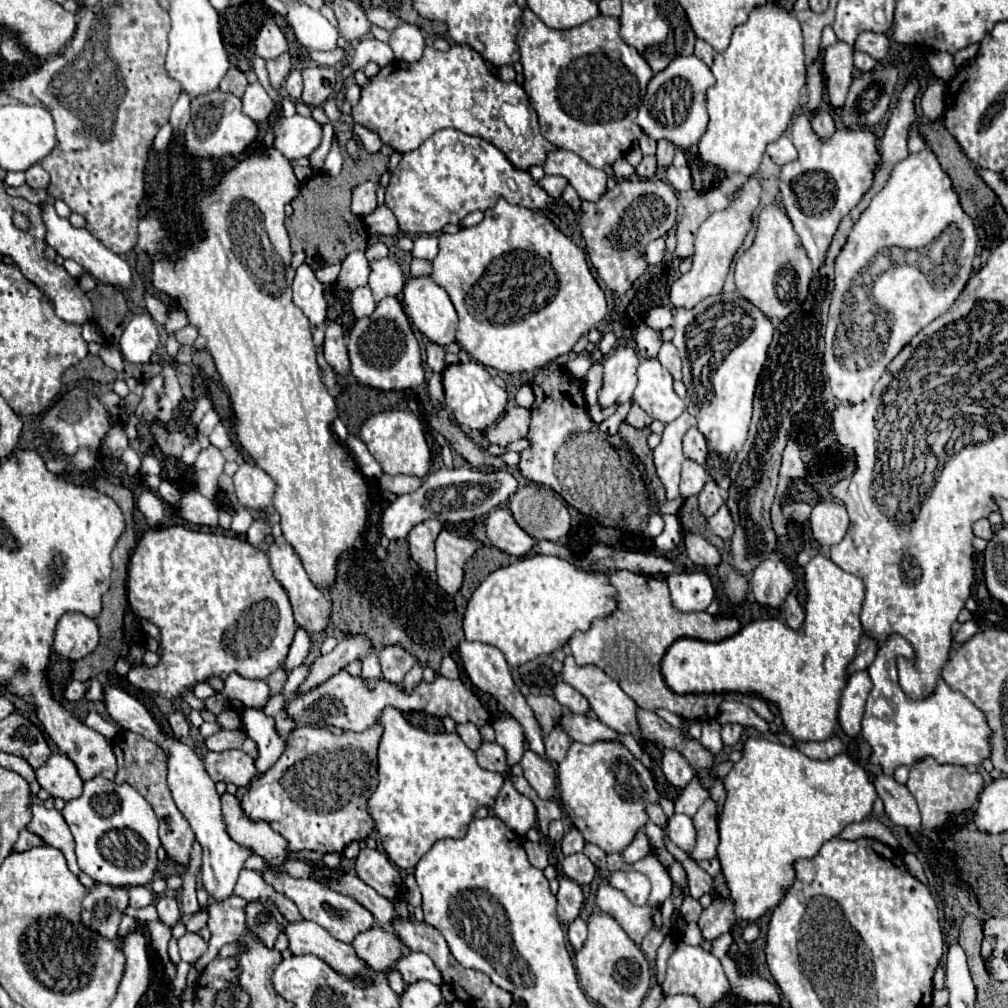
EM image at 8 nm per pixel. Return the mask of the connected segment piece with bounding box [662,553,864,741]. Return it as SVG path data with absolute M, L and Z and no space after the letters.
M818 553L804 567L804 587L806 617L798 631L790 629L780 619L762 619L752 621L736 635L720 643L700 643L700 639L678 639L662 659L662 675L668 687L676 693L756 691L756 695L764 695L764 699L774 701L778 705L782 723L796 741L828 739L838 719L840 697L848 681L848 665L854 661L858 639L862 635L860 607L864 601L864 583L860 577L840 569L832 559Z

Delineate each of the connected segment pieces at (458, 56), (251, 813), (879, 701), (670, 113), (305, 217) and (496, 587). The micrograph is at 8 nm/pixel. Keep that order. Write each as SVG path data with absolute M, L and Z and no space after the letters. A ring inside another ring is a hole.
M454 43L448 51L426 47L420 61L416 63L392 61L384 65L374 77L370 77L368 83L360 87L360 99L352 107L352 119L358 125L364 125L366 129L378 133L382 143L390 145L398 153L414 151L432 133L444 127L452 127L456 131L462 131L466 135L474 135L492 143L506 155L506 159L516 169L528 171L532 165L542 165L546 159L546 153L552 151L554 147L542 137L537 115L530 107L526 92L523 88L514 89L514 87L522 86L516 82L504 83L502 79L494 77L486 61L480 57L480 53L468 45Z
M380 723L368 727L362 733L344 731L342 735L334 735L322 727L296 727L286 737L286 749L280 759L258 779L254 779L240 801L242 811L250 821L266 821L276 833L280 833L288 841L288 851L320 851L320 853L342 853L344 847L352 841L366 839L374 821L368 815L366 803L376 791L378 783L378 763L376 751L382 737Z
M890 635L880 643L876 659L866 669L870 679L872 679L872 685L874 685L870 695L868 695L868 701L866 701L866 711L864 711L864 717L862 717L862 733L860 733L872 749L872 753L868 757L868 763L870 765L880 765L884 775L894 775L894 771L900 765L912 767L914 763L918 763L926 757L932 757L942 765L944 763L948 763L948 765L980 765L984 759L988 759L988 755L990 755L990 747L988 747L990 731L988 731L988 723L984 719L984 713L980 709L976 709L964 697L964 693L950 689L944 683L942 677L938 679L936 689L928 697L910 699L898 683L898 667L896 667L898 659L896 657L904 657L908 661L914 661L914 647L904 637Z
M694 55L674 59L664 71L656 73L646 89L644 101L638 109L636 125L654 141L670 141L676 149L690 149L700 141L708 127L706 91L716 83L712 71L702 59Z
M382 149L374 155L362 151L362 157L358 161L352 161L344 153L344 167L340 175L328 177L324 173L316 173L310 177L302 189L296 201L292 201L294 215L288 219L288 235L293 253L305 251L307 256L319 256L324 261L323 266L332 265L338 260L343 260L352 251L366 251L368 249L368 229L364 225L364 219L354 215L350 211L350 193L356 185L372 179L372 175L382 175L388 169L388 149ZM328 231L328 241L326 245L318 243L316 233Z
M530 557L524 561L512 559L508 567L500 567L490 573L480 587L472 593L464 613L464 633L468 641L480 641L498 647L510 667L520 667L542 653L552 653L566 645L574 631L586 631L594 617L604 617L616 609L616 603L610 599L614 587L608 583L610 573L588 573L576 569L564 559L558 557Z

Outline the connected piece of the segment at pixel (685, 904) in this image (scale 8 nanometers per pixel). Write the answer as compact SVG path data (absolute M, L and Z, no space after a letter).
M686 895L686 897L684 897L684 901L682 901L680 912L687 922L697 922L702 913L702 906L698 901L696 901L696 899L694 899L694 897Z

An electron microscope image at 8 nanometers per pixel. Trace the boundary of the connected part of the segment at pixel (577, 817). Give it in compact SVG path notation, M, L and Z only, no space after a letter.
M574 741L556 775L566 815L588 843L598 845L606 853L624 851L632 843L636 831L648 823L644 815L648 803L660 803L664 809L674 805L656 793L650 771L620 741L594 741L592 745Z

